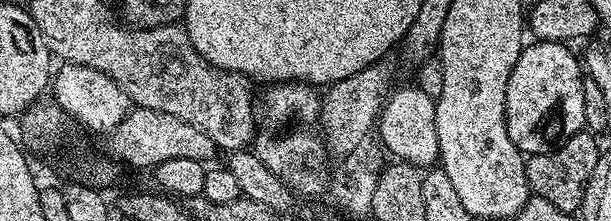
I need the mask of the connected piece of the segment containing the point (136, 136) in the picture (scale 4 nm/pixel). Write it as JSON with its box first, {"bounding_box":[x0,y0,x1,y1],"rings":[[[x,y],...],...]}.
{"bounding_box":[106,107,217,169],"rings":[[[132,107],[127,116],[106,137],[107,148],[112,157],[125,160],[137,168],[154,169],[155,165],[169,158],[193,158],[204,162],[217,152],[216,144],[197,126],[185,122],[181,118],[173,118],[173,114],[165,114],[148,108]]]}

